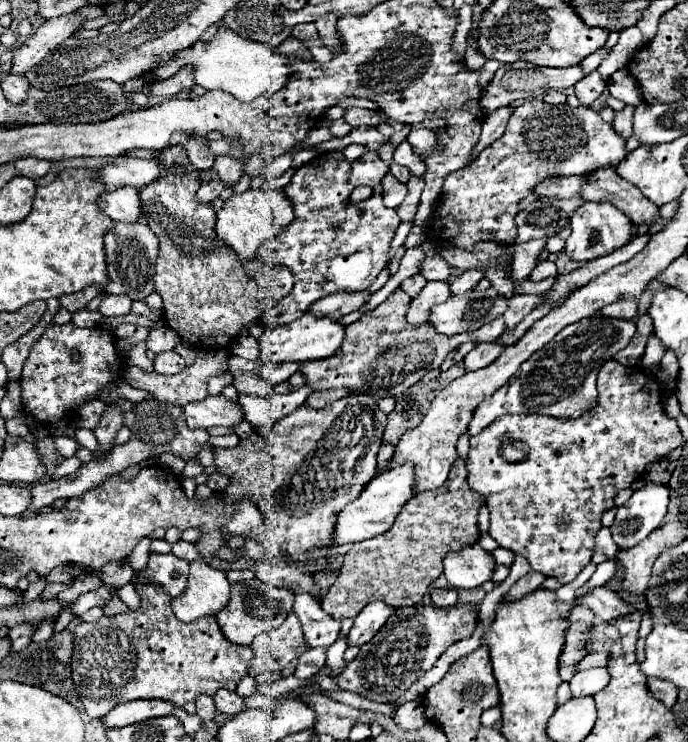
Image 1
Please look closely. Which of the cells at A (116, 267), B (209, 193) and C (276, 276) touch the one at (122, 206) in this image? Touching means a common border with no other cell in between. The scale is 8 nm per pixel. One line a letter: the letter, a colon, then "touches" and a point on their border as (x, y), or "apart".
A: touches (127, 222)
B: apart
C: touches (140, 204)

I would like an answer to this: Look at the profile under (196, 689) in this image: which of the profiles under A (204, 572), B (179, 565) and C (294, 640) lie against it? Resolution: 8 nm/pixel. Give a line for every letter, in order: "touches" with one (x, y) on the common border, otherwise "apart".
A: touches (186, 621)
B: touches (156, 583)
C: touches (250, 660)

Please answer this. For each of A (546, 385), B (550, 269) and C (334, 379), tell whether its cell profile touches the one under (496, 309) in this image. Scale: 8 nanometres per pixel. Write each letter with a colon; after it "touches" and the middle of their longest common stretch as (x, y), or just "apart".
A: apart
B: apart
C: touches (462, 332)

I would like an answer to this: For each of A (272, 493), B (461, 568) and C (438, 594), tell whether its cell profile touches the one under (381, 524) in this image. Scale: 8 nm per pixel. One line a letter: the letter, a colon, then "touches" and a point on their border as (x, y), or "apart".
A: touches (344, 508)
B: apart
C: apart

